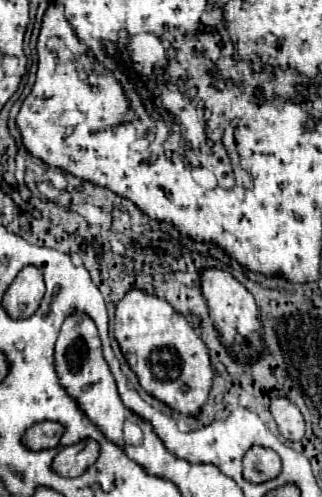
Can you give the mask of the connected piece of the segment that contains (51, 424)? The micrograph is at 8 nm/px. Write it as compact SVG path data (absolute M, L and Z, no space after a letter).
M42 421L32 425L26 435L24 435L24 445L30 447L32 451L40 451L40 449L50 449L56 447L62 439L64 427L58 421Z

